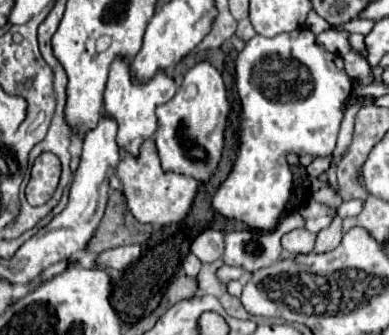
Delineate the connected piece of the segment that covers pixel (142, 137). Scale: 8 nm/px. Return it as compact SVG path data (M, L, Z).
M117 59L113 65L111 65L111 71L109 71L109 81L107 81L107 87L105 87L105 93L103 93L103 113L107 117L111 117L117 125L119 125L119 131L117 131L117 145L123 153L129 153L133 155L135 159L139 157L139 147L151 139L155 135L155 131L159 129L159 121L157 121L157 115L155 115L155 109L167 101L173 99L175 95L175 81L167 75L167 73L157 73L147 85L133 85L129 81L129 65L121 59Z

